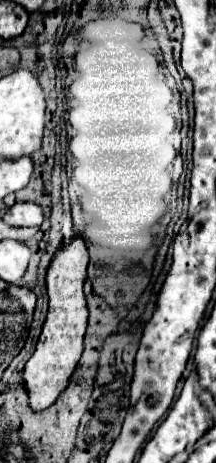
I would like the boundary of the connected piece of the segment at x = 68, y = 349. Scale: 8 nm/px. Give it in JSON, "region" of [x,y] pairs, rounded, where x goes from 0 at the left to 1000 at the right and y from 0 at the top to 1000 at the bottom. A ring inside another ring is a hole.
{"region":[[[333,508],[315,525],[287,525],[250,546],[222,585],[213,585],[213,624],[222,624],[222,680],[176,728],[157,767],[130,775],[111,797],[111,832],[130,844],[130,870],[157,888],[231,879],[287,840],[315,832],[333,801],[361,788],[380,767],[380,732],[407,698],[398,641],[380,629],[407,577],[407,538],[370,508]]]}

